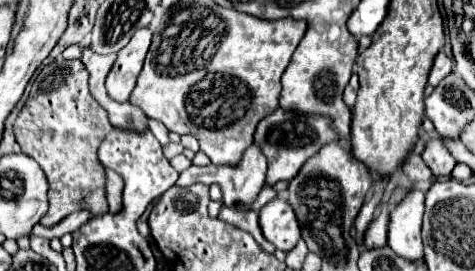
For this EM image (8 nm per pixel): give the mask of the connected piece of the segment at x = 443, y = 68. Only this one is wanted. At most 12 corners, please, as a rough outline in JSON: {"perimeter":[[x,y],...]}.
{"perimeter":[[439,51],[429,71],[429,85],[435,87],[453,69],[453,61]]}

